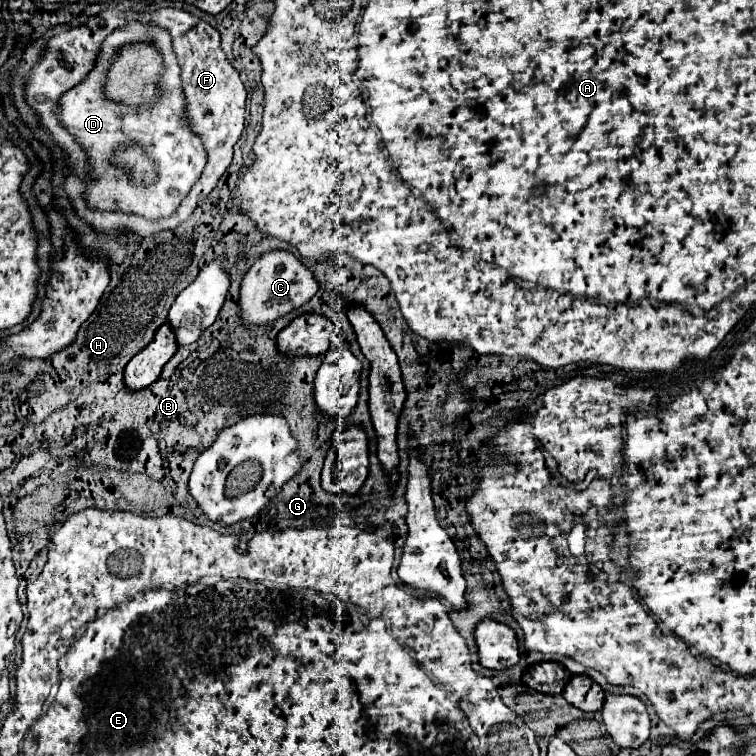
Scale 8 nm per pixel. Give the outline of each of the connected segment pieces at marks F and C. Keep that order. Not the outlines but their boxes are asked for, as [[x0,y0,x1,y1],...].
[[152,8,246,224],[240,250,318,326]]

